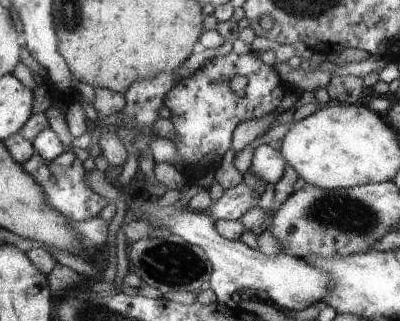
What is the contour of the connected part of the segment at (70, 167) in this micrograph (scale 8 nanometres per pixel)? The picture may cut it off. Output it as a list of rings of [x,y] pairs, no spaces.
[[[73,150],[65,151],[50,161],[44,159],[40,154],[33,153],[33,156],[22,165],[42,186],[46,194],[46,201],[53,208],[59,210],[60,213],[66,214],[74,222],[99,217],[101,211],[110,203],[107,198],[91,190],[91,186],[87,184],[87,175],[90,172],[85,170]]]

